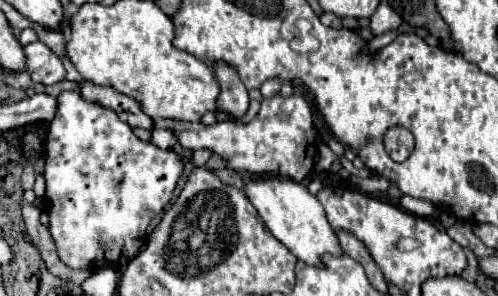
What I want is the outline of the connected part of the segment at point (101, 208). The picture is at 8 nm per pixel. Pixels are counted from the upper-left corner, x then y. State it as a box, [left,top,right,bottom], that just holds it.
[45,90,185,272]

